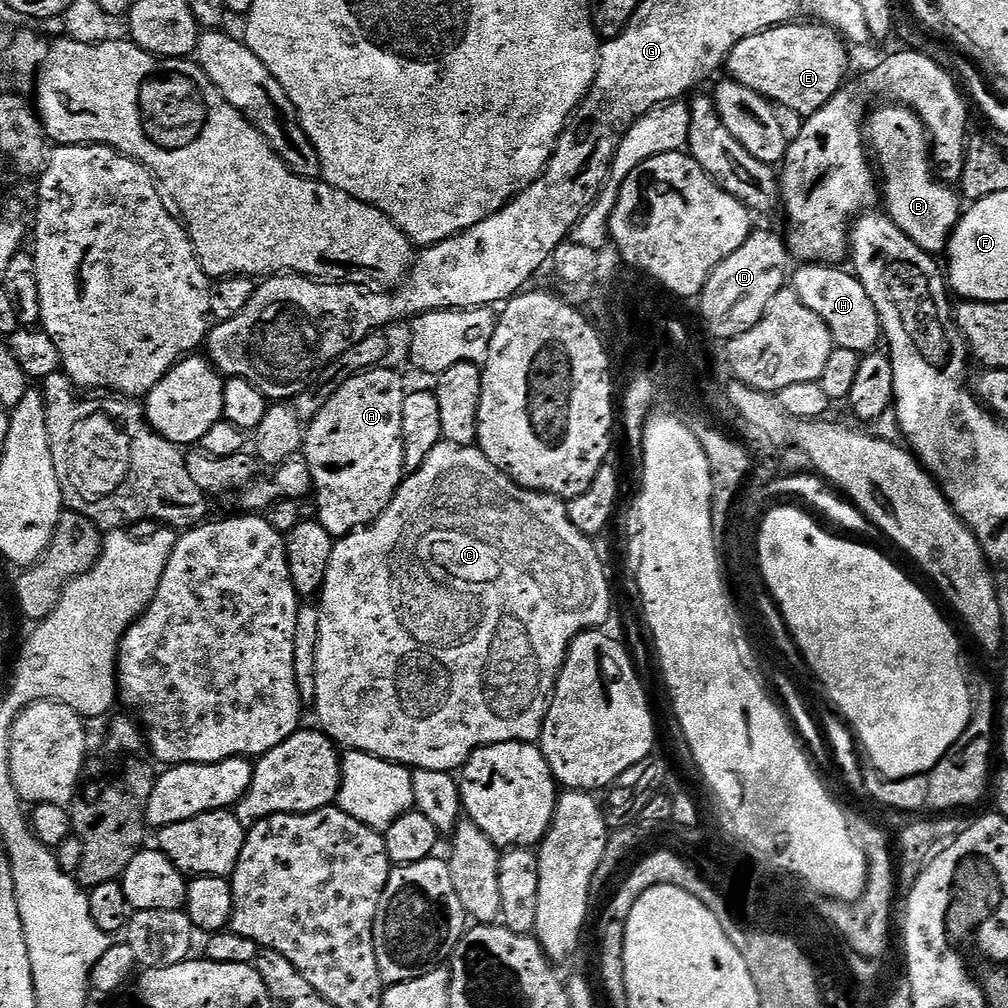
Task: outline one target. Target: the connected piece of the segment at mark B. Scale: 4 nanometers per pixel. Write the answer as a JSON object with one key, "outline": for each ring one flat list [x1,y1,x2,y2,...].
{"outline":[[903,106,892,107,896,108,880,108,873,116,871,113,866,120,866,140,870,145,871,151,874,153,874,160,878,168,878,163,880,163,882,200,888,203,888,208,886,207,887,215,892,217,895,224,919,248,933,254,943,253,948,247,948,238,956,228,956,224,962,215,962,207,960,208,961,197,955,191,952,193,948,189,951,187,947,183,941,182,939,179,936,179,937,181,932,180,932,172,934,176,934,164,930,159,930,137,928,129,925,128,920,117,911,108]]}

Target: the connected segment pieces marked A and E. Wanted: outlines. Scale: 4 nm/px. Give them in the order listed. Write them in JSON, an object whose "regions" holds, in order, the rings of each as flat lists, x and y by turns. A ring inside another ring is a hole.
{"regions":[[[389,366,359,372,337,390,334,398,307,425,304,433,304,457,308,460,314,501,315,519,334,538,348,536,358,528,367,528,390,506,404,479,404,447,402,446,402,402,406,395,404,380]],[[811,22,780,24,765,32,742,38,726,61,727,75,760,93,777,106,790,106,800,116,813,116,834,94,845,87,849,45,835,28]]]}

